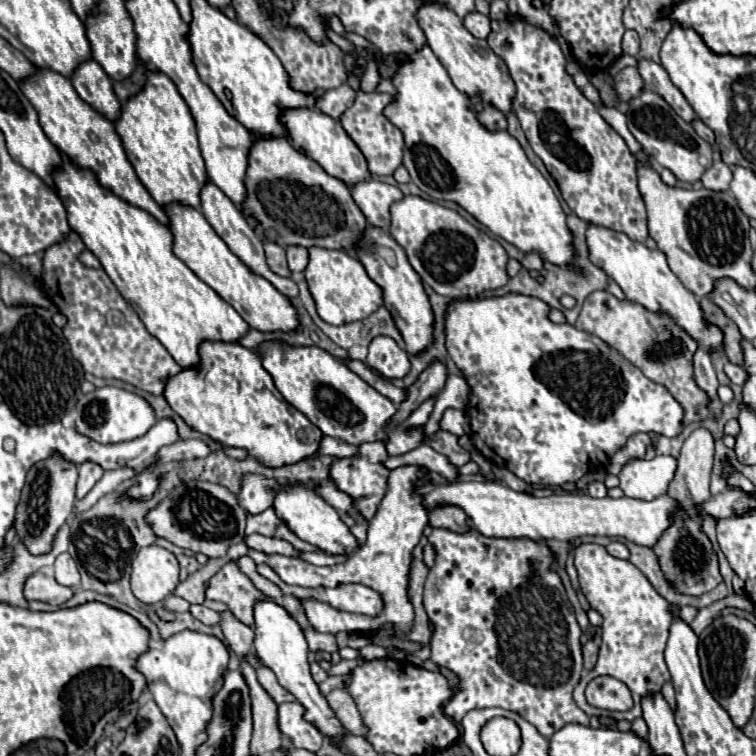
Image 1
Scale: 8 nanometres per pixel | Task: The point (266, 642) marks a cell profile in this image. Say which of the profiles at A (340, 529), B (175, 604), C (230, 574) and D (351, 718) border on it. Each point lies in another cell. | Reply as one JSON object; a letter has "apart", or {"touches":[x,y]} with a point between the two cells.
{"A":"apart","B":"apart","C":{"touches":[254,610]},"D":{"touches":[336,715]}}

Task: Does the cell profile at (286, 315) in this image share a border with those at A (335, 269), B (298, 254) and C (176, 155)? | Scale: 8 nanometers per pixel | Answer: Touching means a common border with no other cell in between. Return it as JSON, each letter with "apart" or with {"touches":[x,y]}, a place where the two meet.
{"A":"apart","B":"apart","C":{"touches":[182,205]}}

